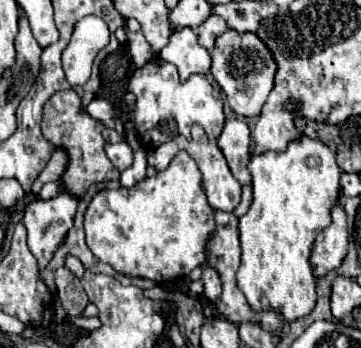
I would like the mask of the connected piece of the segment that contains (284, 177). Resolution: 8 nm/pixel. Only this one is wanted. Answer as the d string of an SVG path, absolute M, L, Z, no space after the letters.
M302 135L298 141L290 141L284 153L262 153L252 155L248 163L252 175L254 199L246 215L240 217L240 243L242 243L242 265L238 269L238 287L244 293L252 311L280 311L284 325L306 317L316 307L316 277L310 263L312 243L318 233L330 225L330 209L340 197L340 169L336 165L334 153L320 141Z

